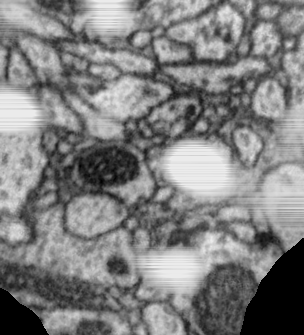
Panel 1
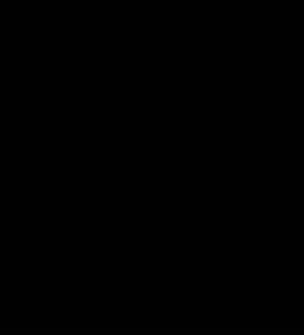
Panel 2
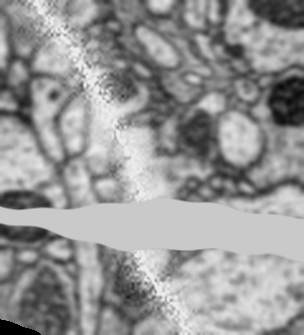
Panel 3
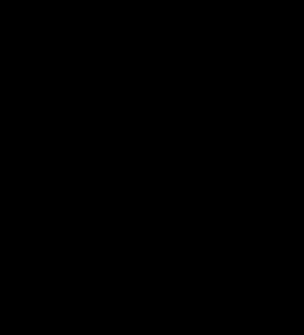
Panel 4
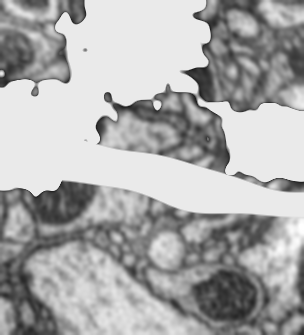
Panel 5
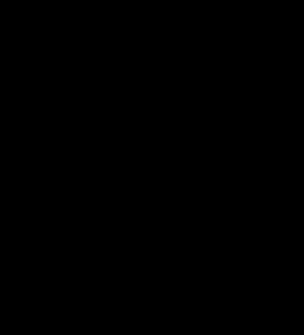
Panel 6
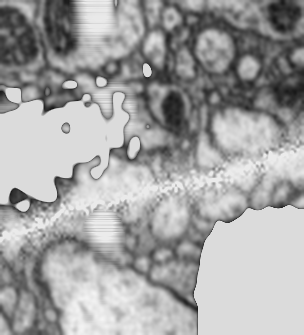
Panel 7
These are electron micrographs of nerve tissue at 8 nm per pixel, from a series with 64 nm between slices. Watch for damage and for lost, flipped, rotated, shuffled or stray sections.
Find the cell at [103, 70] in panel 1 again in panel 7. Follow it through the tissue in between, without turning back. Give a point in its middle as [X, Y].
[86, 88]

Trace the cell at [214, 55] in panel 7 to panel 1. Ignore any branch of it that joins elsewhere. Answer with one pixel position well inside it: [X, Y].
[269, 103]

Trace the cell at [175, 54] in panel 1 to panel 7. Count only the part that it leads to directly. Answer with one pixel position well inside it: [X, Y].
[156, 47]

